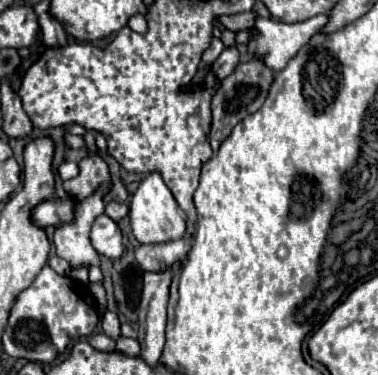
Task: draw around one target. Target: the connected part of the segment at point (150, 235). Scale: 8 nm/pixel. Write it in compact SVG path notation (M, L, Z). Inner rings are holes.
M149 173L135 191L131 203L129 203L129 217L131 217L131 229L139 243L165 243L173 239L181 239L185 235L185 213L179 213L179 205L165 185L163 177L159 173Z

